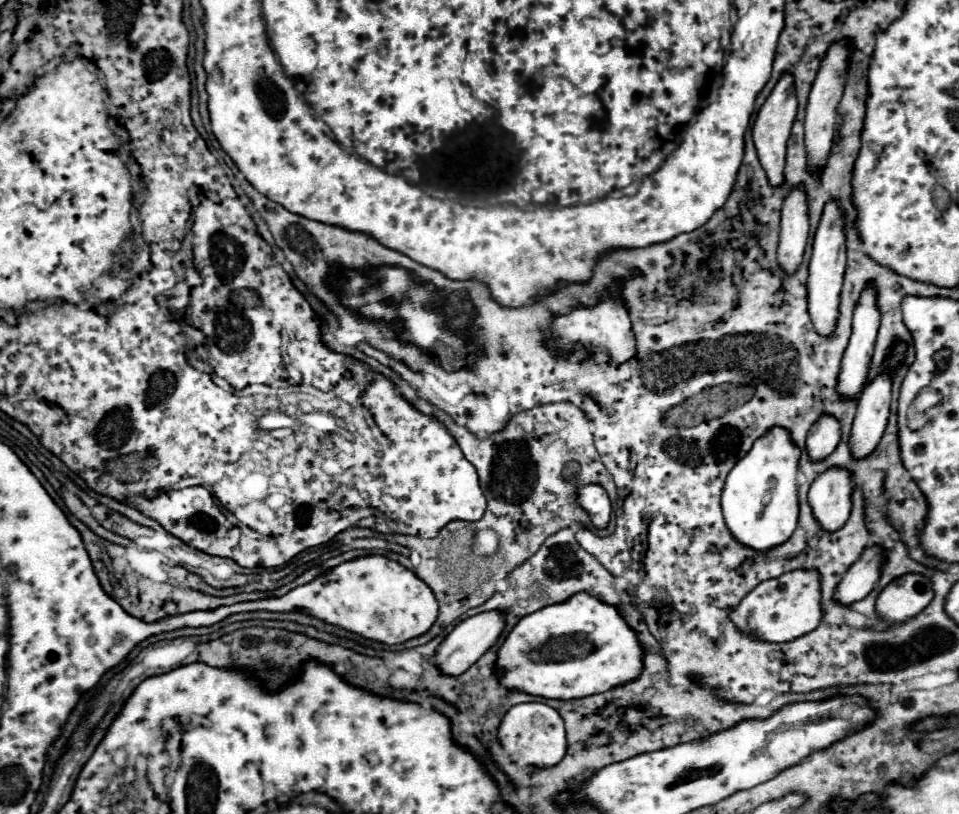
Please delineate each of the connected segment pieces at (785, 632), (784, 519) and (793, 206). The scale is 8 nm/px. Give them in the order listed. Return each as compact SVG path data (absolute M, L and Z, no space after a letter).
M791 570L779 578L761 582L751 594L747 594L731 620L737 628L755 632L757 638L767 642L787 642L803 634L813 632L821 622L821 576L817 570Z
M773 426L753 442L753 448L729 472L721 496L725 524L731 534L745 546L769 550L783 544L797 526L797 474L801 450L793 442L791 432L783 426Z
M793 186L781 210L779 264L787 272L795 272L801 264L803 248L809 236L809 204L803 186Z

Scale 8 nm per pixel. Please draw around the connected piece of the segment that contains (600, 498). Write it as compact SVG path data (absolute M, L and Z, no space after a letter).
M587 484L577 492L577 502L581 504L581 508L585 508L589 512L589 516L593 518L593 524L597 528L605 528L609 522L609 512L611 512L611 504L607 498L607 492L597 486L597 484Z

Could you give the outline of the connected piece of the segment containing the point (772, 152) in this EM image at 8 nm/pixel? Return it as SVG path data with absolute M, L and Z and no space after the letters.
M785 72L777 86L773 88L767 102L761 106L757 120L753 124L753 142L761 160L761 166L765 168L771 184L783 182L783 166L785 166L785 144L791 134L791 126L797 114L797 92L795 92L795 76L791 72Z

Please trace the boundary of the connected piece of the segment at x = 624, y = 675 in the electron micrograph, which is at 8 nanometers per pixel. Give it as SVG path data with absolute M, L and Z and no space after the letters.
M577 592L565 602L551 604L519 620L513 632L505 638L503 646L499 648L497 664L501 670L499 680L503 680L507 688L519 688L527 694L543 696L543 698L573 700L573 698L601 694L611 688L619 688L627 682L637 680L645 668L643 658L645 658L645 650L637 638L637 632L629 628L619 608L605 604L603 600L587 592Z

